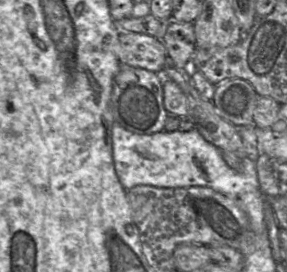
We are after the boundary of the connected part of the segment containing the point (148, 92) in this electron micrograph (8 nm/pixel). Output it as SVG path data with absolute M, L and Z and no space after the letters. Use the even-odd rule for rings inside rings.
M120 63L110 99L115 123L136 134L164 131L168 112L163 104L163 77L155 72Z

